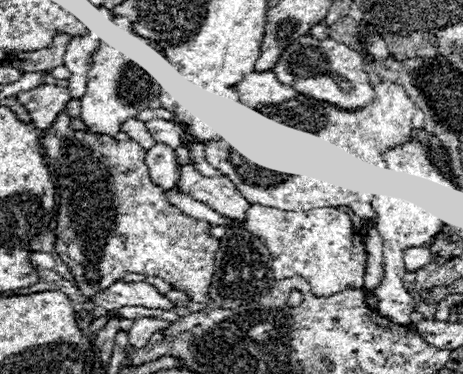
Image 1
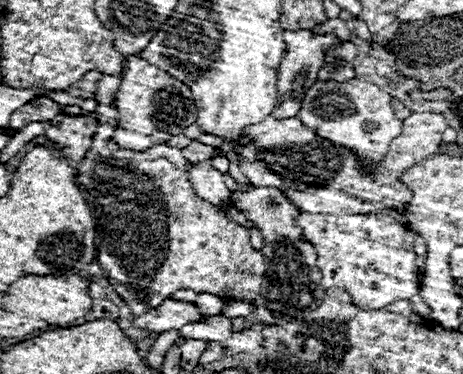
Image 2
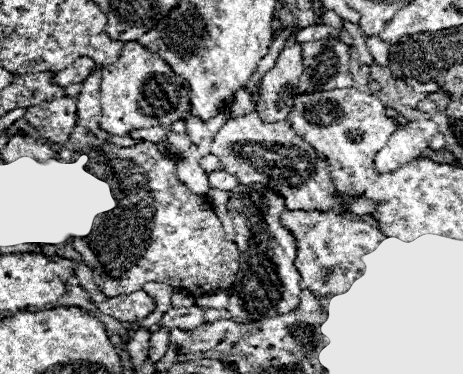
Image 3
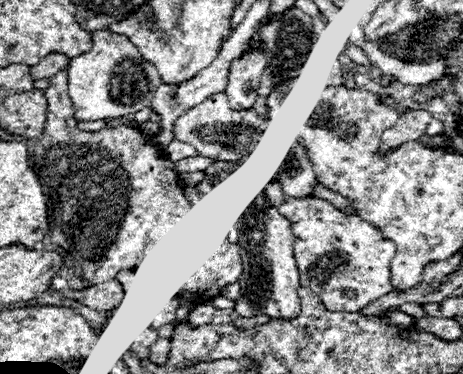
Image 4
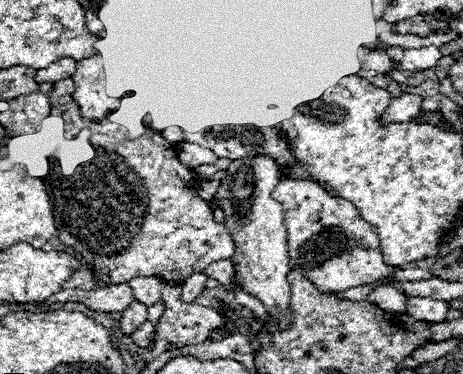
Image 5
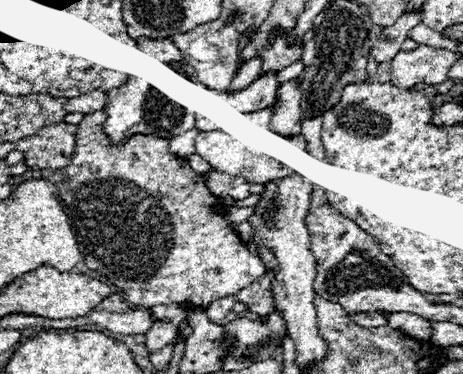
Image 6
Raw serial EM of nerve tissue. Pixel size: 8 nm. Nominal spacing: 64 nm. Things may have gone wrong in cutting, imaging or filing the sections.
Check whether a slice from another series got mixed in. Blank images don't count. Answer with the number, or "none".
none

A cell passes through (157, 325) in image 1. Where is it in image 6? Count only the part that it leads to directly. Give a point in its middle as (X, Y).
(161, 360)

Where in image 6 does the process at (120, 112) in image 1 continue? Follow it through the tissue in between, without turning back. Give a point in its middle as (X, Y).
(153, 102)

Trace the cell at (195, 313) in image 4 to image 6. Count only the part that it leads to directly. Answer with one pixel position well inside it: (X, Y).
(220, 309)

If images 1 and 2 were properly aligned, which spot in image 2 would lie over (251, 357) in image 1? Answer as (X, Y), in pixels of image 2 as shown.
(303, 373)

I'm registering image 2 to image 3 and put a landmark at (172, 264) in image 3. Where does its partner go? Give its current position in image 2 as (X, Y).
(198, 272)

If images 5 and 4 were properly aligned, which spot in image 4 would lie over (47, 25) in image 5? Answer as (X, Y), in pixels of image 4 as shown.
(42, 21)

